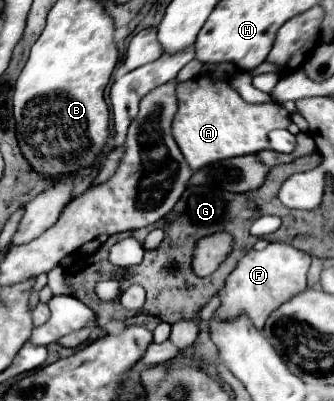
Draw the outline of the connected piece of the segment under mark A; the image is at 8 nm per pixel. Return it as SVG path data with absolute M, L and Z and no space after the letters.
M197 76L177 84L177 104L179 110L173 118L173 138L193 170L199 170L215 160L257 154L269 148L267 134L271 130L287 128L291 122L289 112L281 104L249 104L225 80L213 82L207 76Z

